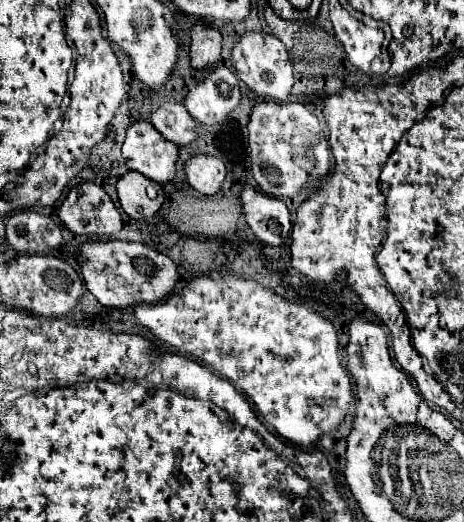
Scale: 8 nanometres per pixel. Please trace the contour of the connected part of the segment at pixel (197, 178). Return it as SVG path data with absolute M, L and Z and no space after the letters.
M193 156L185 170L187 182L203 196L215 196L227 178L225 164L215 156Z

